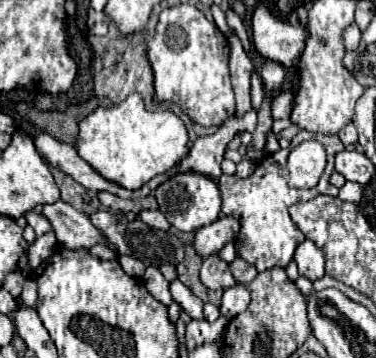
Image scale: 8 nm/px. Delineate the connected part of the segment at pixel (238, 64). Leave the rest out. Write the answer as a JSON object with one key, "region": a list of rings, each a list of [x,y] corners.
{"region":[[[231,31],[227,37],[229,41],[229,69],[231,69],[231,81],[233,81],[233,91],[237,97],[237,111],[235,115],[241,117],[247,111],[251,111],[251,73],[253,73],[253,61],[249,59],[241,39]]]}

